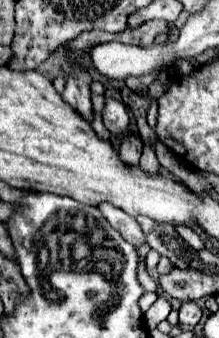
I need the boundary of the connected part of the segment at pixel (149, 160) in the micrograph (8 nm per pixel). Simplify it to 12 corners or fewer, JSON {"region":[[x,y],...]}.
{"region":[[144,142],[140,168],[148,174],[160,170],[154,146]]}

